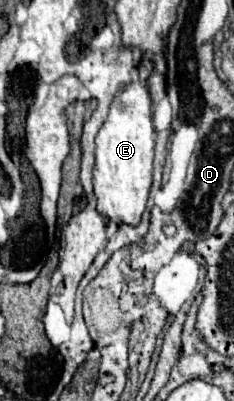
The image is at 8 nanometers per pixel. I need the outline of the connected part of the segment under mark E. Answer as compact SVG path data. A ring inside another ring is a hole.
M132 80L124 86L110 106L108 120L96 136L96 166L94 166L94 194L98 200L98 214L108 222L138 226L146 210L148 192L152 186L152 158L154 158L156 130L152 124L152 102L148 84Z

